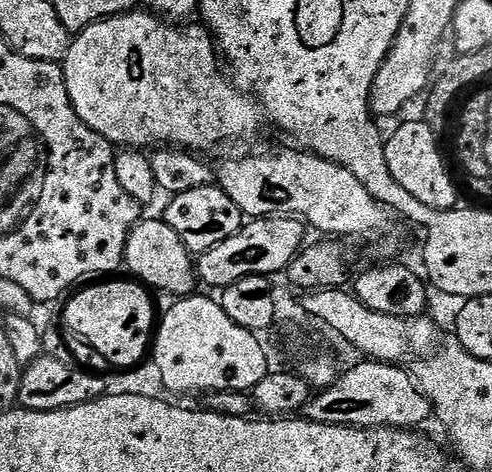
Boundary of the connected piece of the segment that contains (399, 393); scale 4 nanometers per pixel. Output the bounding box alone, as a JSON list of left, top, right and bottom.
[305,360,433,430]

